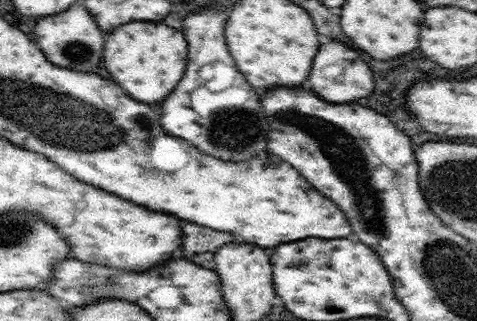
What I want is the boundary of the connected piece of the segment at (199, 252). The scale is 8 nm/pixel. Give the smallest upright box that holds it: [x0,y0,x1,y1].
[181,221,237,270]

